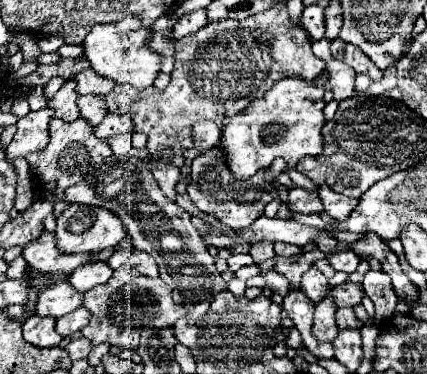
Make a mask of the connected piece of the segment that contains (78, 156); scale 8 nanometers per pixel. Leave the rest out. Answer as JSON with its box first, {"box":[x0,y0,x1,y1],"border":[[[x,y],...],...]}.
{"box":[29,119,111,195],"border":[[[51,119],[49,121],[49,147],[43,149],[39,155],[29,155],[29,167],[31,175],[41,181],[41,183],[57,183],[57,193],[63,195],[63,191],[79,181],[83,181],[83,169],[91,169],[93,165],[101,163],[105,157],[111,155],[111,147],[107,141],[95,139],[93,127],[85,119],[77,119],[73,123],[65,123],[61,119]]]}

